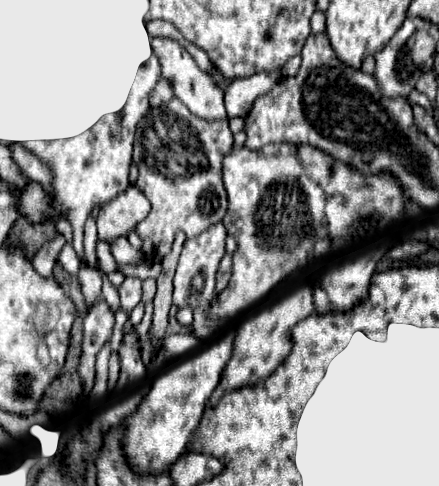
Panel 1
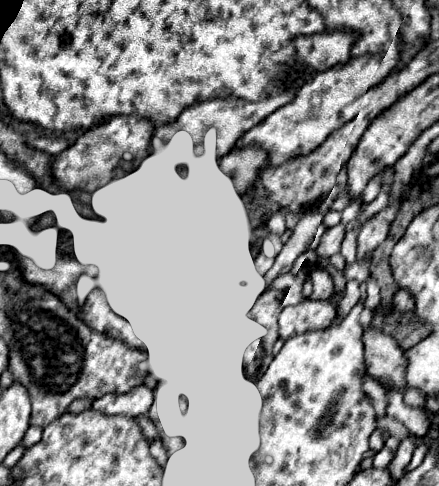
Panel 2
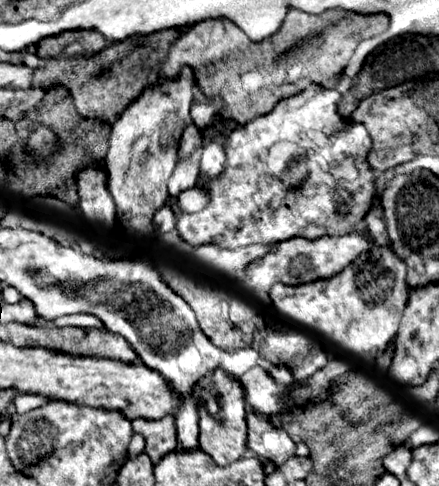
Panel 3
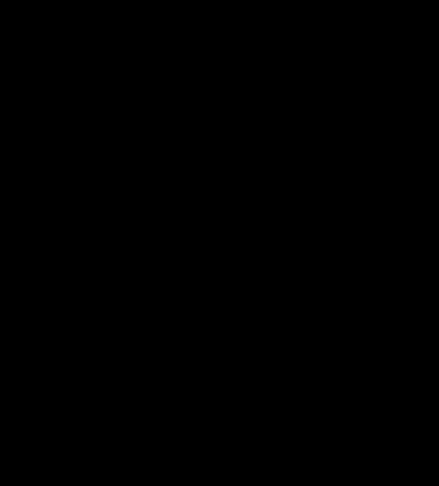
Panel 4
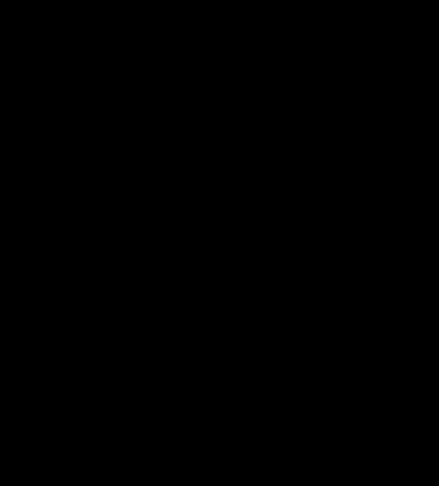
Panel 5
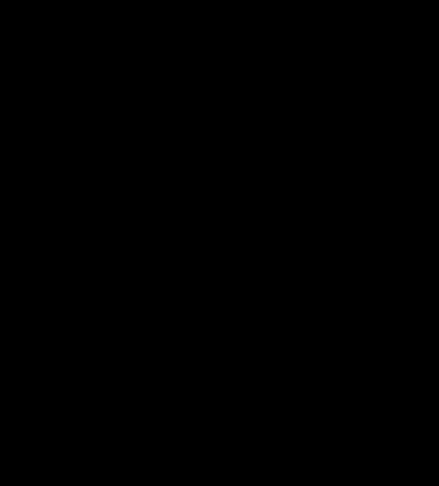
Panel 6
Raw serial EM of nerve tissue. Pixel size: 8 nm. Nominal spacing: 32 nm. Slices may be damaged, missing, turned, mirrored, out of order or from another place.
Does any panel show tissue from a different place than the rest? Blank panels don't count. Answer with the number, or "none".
3

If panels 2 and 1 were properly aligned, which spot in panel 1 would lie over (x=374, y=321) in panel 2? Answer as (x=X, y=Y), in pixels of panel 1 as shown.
(x=56, y=234)

